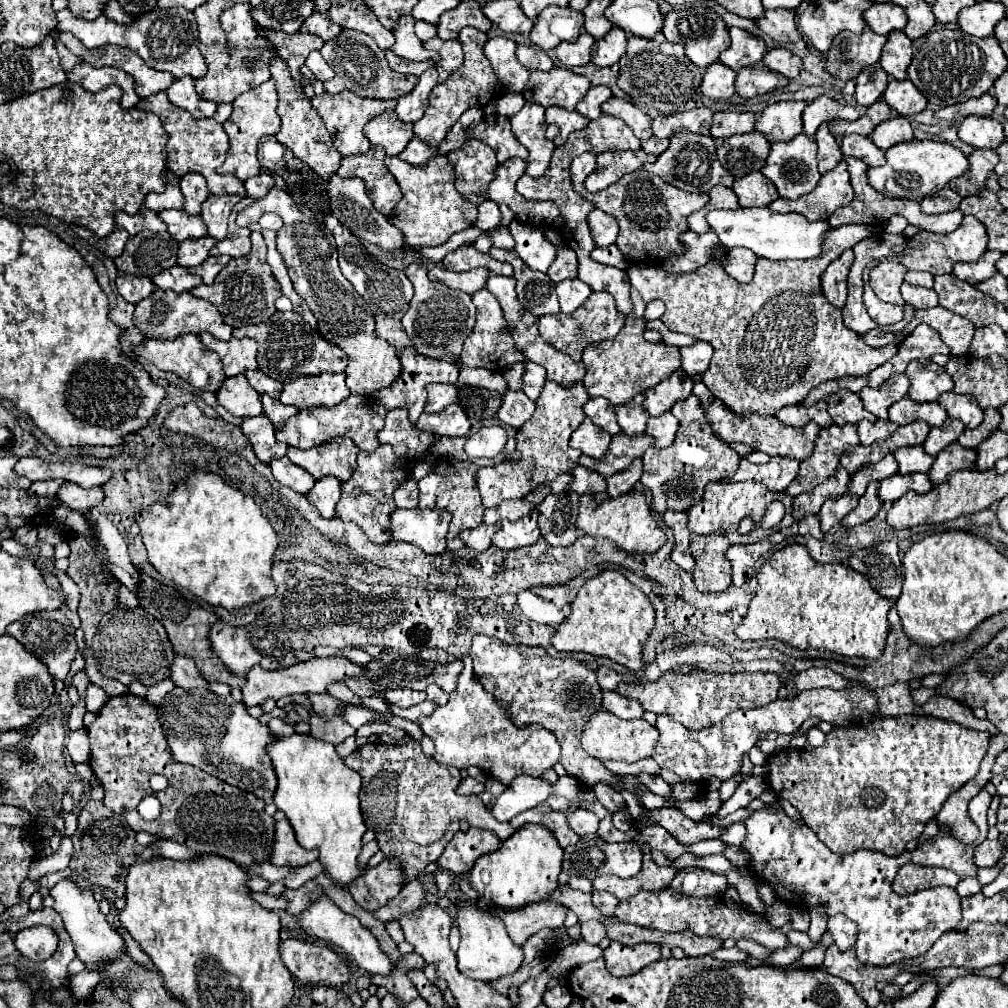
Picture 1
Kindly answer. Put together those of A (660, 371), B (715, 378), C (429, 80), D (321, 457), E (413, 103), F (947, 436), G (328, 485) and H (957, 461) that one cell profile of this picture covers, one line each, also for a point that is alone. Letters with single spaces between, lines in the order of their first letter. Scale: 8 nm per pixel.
A
B
C E
D
F
G
H

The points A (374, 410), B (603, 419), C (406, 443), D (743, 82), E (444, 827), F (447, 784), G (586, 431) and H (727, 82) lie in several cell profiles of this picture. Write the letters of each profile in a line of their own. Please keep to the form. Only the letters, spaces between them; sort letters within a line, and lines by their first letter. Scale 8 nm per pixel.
A
B
C
D
E F
G
H

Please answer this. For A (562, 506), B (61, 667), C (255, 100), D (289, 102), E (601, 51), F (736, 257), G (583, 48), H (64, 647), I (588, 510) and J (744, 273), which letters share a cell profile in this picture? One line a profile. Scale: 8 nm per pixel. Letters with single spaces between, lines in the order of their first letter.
A
B H
C
D
E
F J
G
I

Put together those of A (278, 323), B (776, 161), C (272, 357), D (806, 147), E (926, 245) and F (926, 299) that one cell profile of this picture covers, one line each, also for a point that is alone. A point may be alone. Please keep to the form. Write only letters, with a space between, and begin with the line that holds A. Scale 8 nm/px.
A C
B D
E
F

